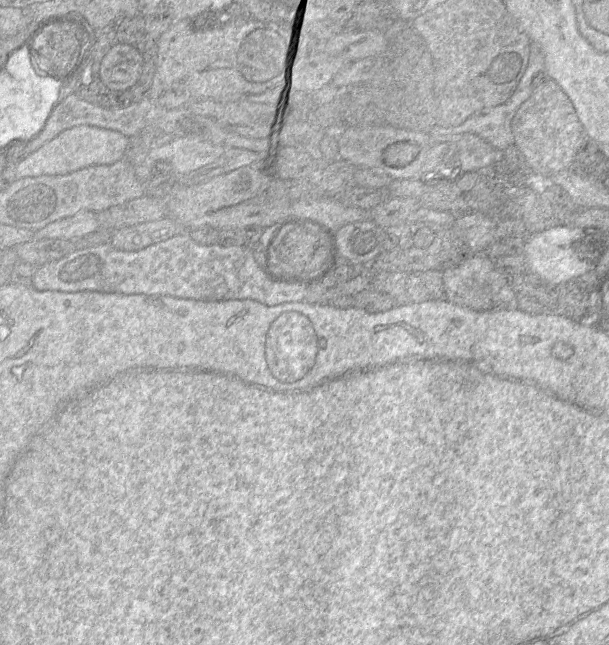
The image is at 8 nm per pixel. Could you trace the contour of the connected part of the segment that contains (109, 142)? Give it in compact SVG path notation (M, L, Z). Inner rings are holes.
M78 125L59 133L21 160L15 169L16 180L42 175L65 175L92 165L110 165L125 156L129 137L119 131L91 125Z

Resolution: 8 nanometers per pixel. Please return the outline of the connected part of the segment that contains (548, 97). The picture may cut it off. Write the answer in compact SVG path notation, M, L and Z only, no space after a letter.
M552 79L536 87L522 103L512 120L512 132L514 145L537 177L548 177L569 169L587 137L572 102Z

